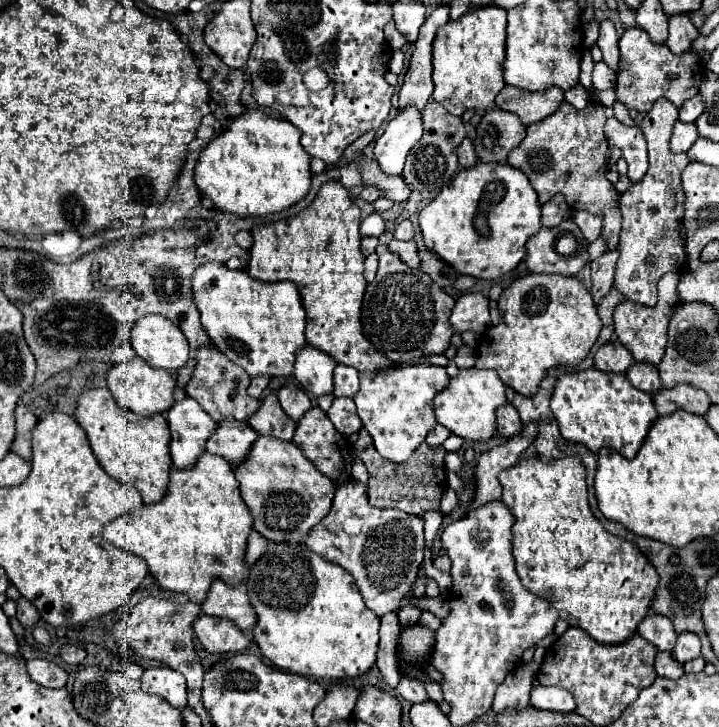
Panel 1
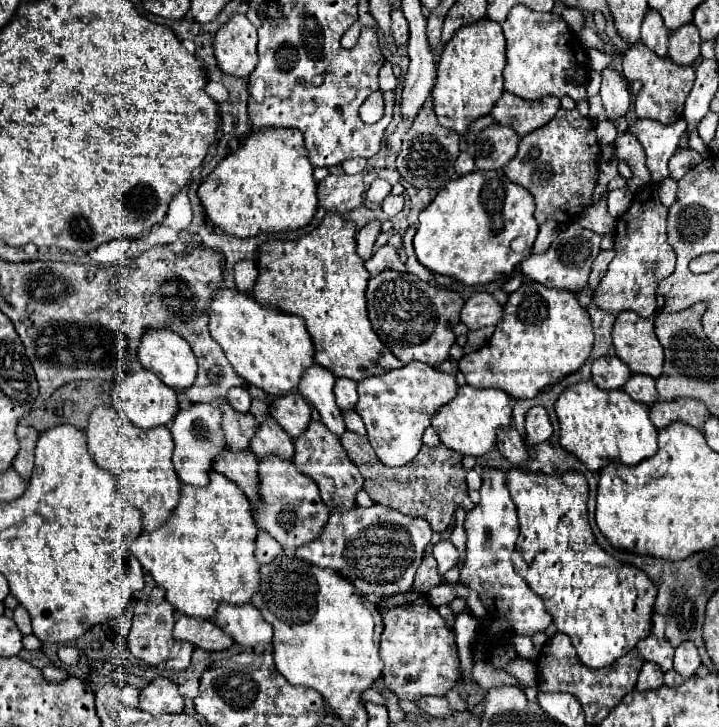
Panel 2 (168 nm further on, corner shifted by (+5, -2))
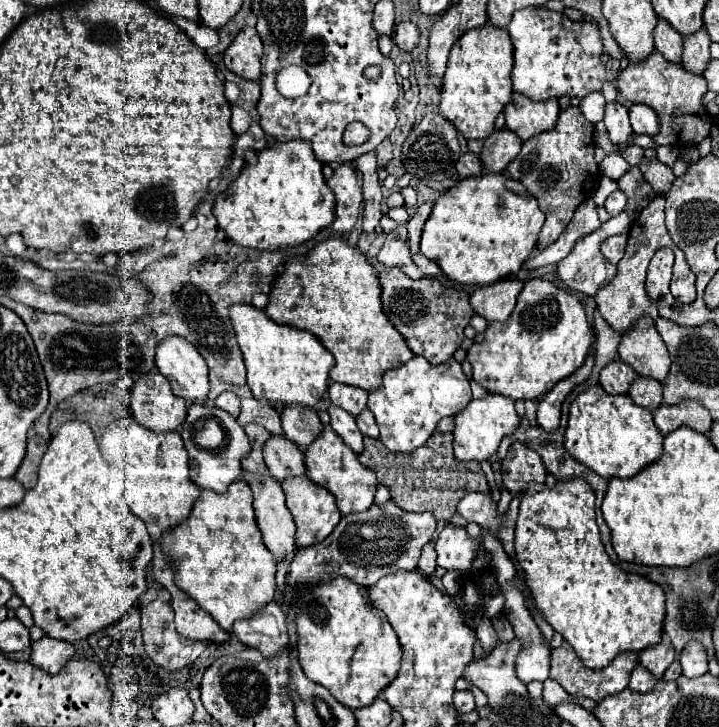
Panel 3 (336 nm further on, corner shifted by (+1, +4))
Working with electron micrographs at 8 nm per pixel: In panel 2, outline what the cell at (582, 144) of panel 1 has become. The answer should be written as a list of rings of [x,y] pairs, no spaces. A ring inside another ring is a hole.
[[[559,109],[557,115],[541,129],[525,135],[519,141],[519,151],[503,171],[509,181],[525,187],[535,199],[535,219],[545,223],[555,219],[567,223],[569,217],[577,217],[579,211],[591,205],[591,195],[597,185],[597,163],[589,149],[597,149],[595,123],[583,117],[577,109]]]

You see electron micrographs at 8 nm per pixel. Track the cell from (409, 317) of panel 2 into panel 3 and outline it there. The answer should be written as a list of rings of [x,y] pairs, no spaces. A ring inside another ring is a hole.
[[[397,267],[383,269],[379,273],[379,283],[383,313],[389,317],[391,325],[405,337],[409,349],[415,355],[423,355],[431,365],[439,365],[445,363],[445,359],[451,359],[455,349],[465,339],[463,329],[473,317],[469,293],[463,289],[445,287],[439,279],[431,277],[409,279]]]

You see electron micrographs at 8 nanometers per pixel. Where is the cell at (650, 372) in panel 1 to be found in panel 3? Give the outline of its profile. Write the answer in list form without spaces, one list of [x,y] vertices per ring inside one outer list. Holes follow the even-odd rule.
[[[637,377],[629,387],[629,397],[637,405],[653,411],[661,405],[661,399],[663,399],[661,397],[661,383],[655,379],[649,379],[649,377]]]

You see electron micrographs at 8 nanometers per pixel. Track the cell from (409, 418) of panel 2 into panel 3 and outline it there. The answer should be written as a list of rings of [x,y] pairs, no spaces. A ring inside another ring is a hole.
[[[413,357],[397,369],[389,369],[381,377],[381,385],[369,393],[367,407],[379,425],[379,441],[395,453],[411,453],[421,447],[435,431],[439,419],[455,415],[471,399],[469,379],[461,365],[449,359],[441,365],[429,365],[425,357]]]

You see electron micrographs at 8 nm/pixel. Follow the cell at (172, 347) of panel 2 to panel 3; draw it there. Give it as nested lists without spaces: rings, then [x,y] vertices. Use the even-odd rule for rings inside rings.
[[[165,337],[155,347],[155,367],[171,381],[173,393],[187,401],[203,401],[209,391],[207,363],[183,337]]]

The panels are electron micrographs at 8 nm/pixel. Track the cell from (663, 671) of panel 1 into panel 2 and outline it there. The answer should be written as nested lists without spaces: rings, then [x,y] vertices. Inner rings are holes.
[[[645,663],[641,667],[641,671],[639,671],[635,689],[637,691],[653,691],[653,689],[659,689],[663,685],[663,675],[665,673],[655,663]]]

